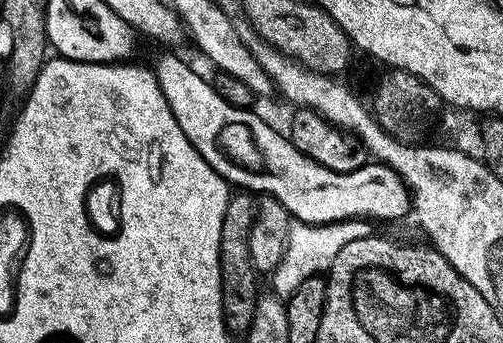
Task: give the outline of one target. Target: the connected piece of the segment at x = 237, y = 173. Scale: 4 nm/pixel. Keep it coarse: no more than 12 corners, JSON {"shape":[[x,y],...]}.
{"shape":[[183,59],[153,66],[176,123],[232,187],[298,222],[397,220],[390,166],[303,156]]}

